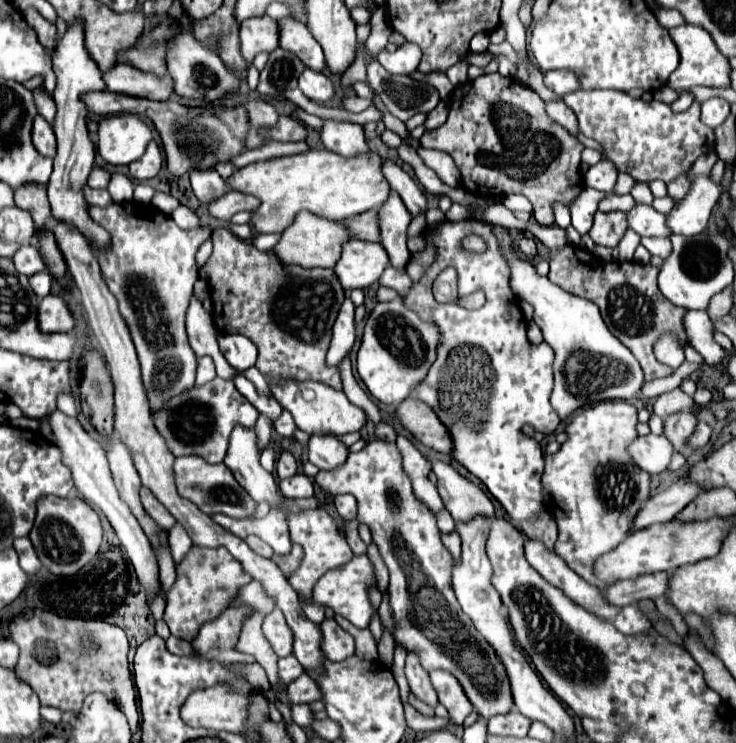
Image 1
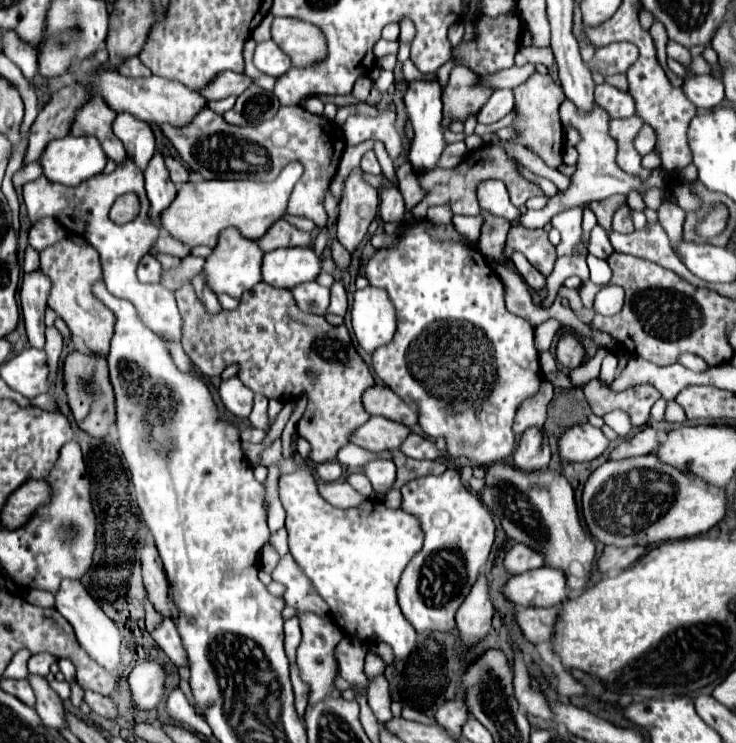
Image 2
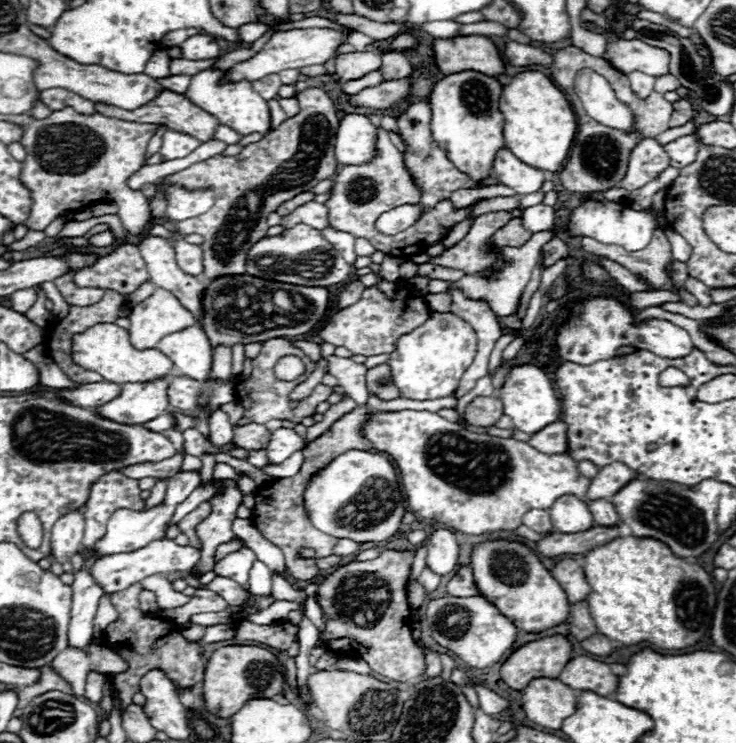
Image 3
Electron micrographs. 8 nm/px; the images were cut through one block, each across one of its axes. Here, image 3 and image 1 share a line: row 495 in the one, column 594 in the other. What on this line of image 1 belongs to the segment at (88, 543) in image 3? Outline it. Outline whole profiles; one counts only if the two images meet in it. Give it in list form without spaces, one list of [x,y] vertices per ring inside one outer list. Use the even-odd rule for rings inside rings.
[[[576,90],[576,92],[566,94],[562,100],[578,116],[580,132],[586,138],[594,138],[596,142],[600,142],[608,160],[612,160],[620,172],[630,174],[636,182],[648,182],[648,180],[672,182],[678,176],[684,176],[690,170],[690,166],[696,162],[696,158],[712,152],[716,146],[714,130],[700,122],[700,104],[698,102],[694,102],[686,112],[676,114],[664,102],[658,102],[658,100],[644,102],[640,98],[632,98],[630,94],[618,92],[618,90],[588,90],[588,92]]]

